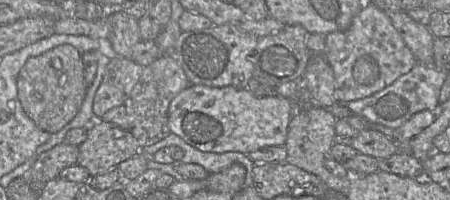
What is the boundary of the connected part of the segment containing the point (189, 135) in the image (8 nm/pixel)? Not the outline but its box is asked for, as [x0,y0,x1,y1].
[168,85,292,155]

